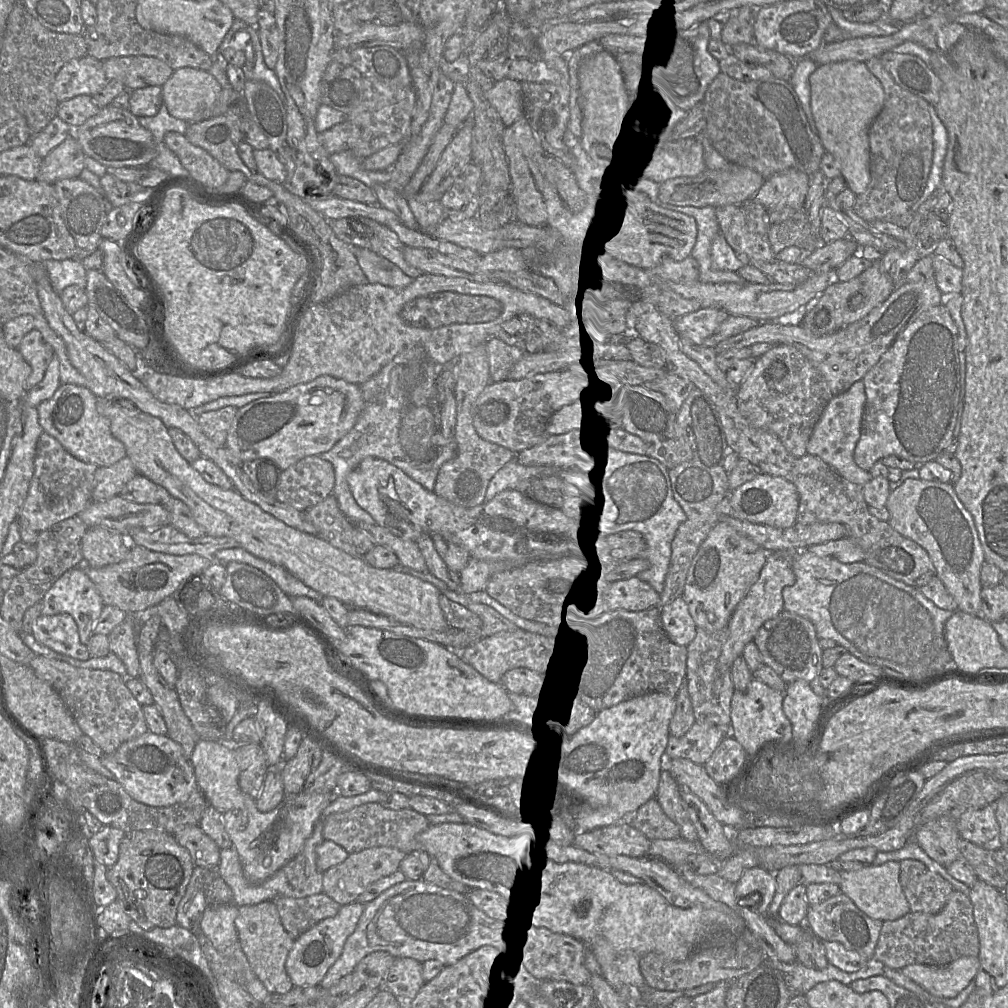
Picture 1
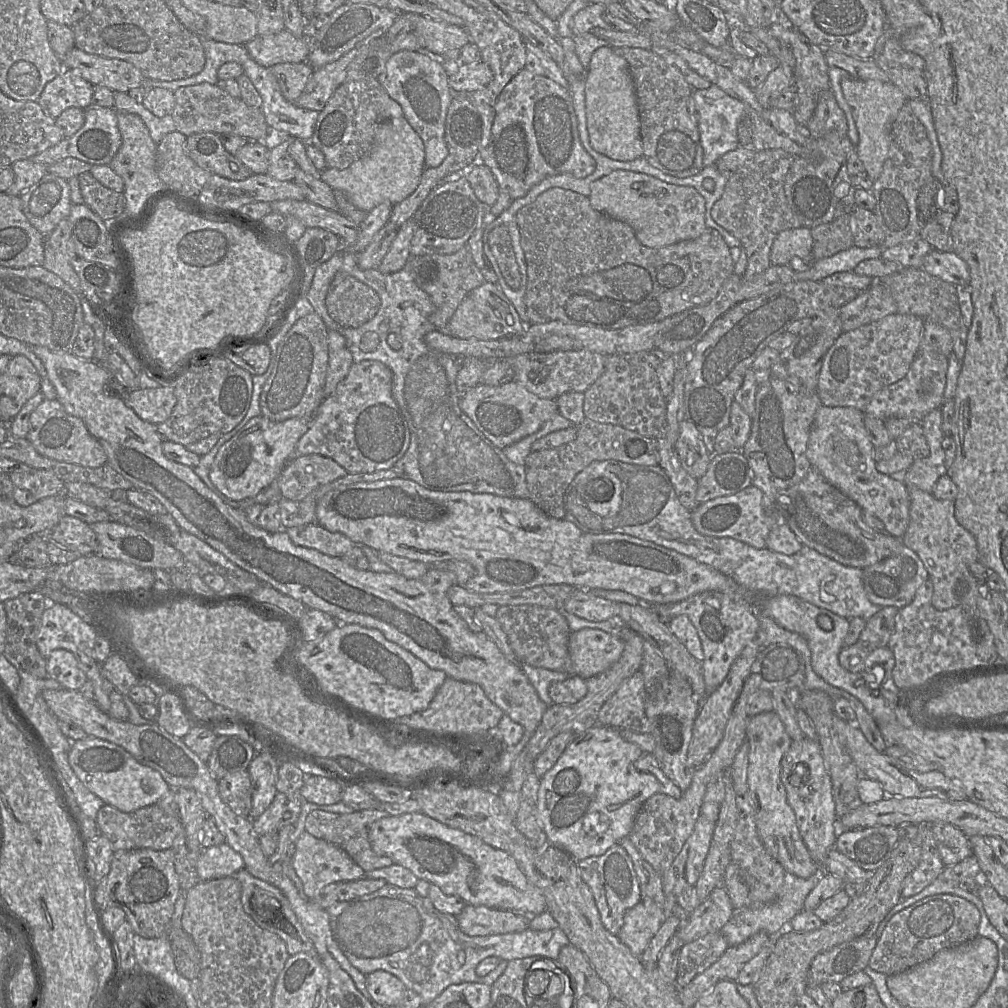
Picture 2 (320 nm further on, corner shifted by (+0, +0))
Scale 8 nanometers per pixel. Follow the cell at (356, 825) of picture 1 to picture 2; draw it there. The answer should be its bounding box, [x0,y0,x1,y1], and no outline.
[305,809,394,872]

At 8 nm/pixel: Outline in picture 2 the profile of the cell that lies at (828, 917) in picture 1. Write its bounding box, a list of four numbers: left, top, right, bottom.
[809,936,880,984]

